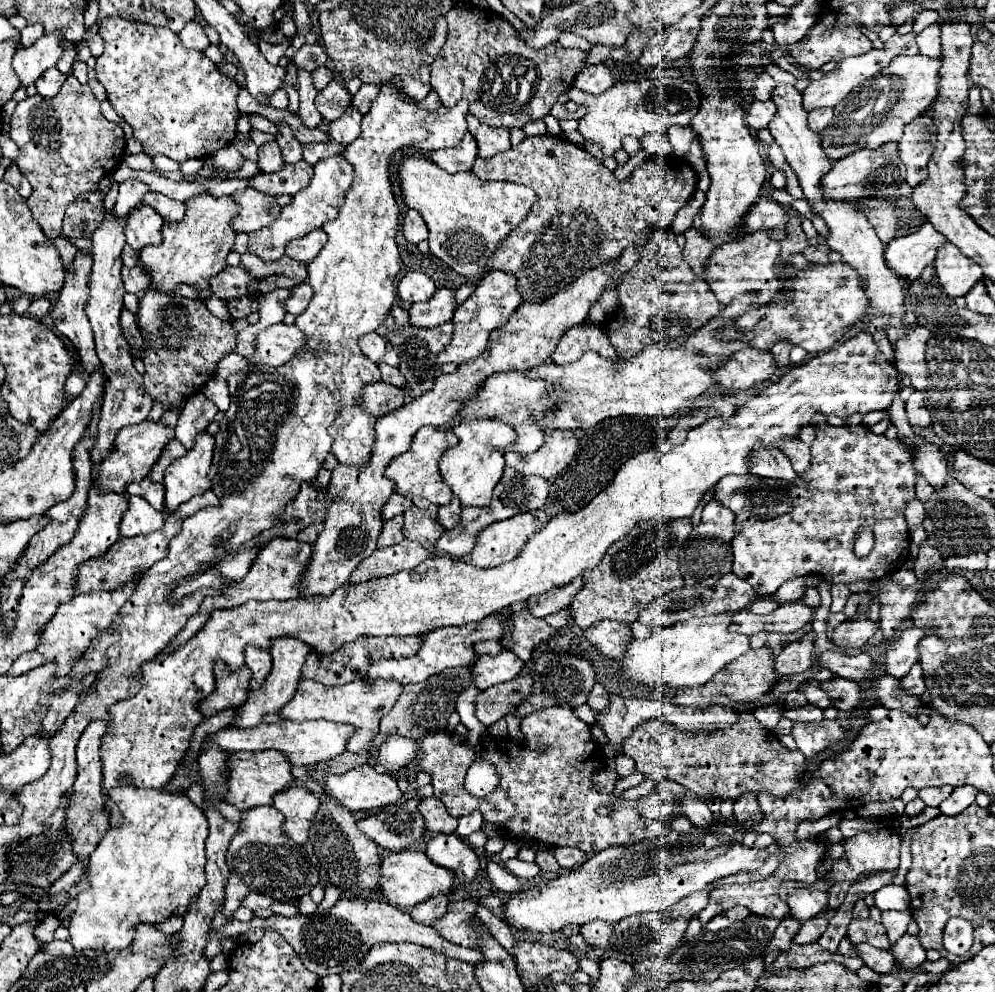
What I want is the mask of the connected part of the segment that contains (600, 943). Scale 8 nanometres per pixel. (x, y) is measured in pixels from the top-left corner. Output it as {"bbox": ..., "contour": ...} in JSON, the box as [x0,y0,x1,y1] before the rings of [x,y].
{"bbox":[580,921,612,949],"contour":[[[592,921],[580,927],[580,935],[584,937],[584,941],[592,947],[602,947],[608,949],[610,945],[610,935],[612,935],[612,925],[610,923],[600,923],[600,921]]]}

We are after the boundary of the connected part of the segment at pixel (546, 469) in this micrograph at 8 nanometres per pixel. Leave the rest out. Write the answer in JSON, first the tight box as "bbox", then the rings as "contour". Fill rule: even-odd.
{"bbox":[504,429,578,479],"contour":[[[552,429],[544,433],[544,445],[538,451],[528,455],[506,452],[504,458],[506,466],[514,467],[518,473],[552,479],[570,465],[570,461],[576,457],[576,451],[578,439],[572,431]]]}

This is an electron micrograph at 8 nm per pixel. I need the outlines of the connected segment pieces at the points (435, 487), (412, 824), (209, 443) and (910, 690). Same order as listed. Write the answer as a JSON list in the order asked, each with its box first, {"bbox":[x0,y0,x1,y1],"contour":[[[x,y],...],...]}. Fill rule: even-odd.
[{"bbox":[384,427,456,509],"contour":[[[422,427],[420,431],[416,431],[410,449],[404,455],[392,459],[384,475],[396,483],[394,491],[408,497],[416,507],[428,509],[430,505],[448,505],[452,499],[452,491],[448,491],[448,485],[440,479],[438,461],[440,455],[452,445],[456,445],[456,435],[452,429],[440,431],[438,427]]]},{"bbox":[358,799,424,851],"contour":[[[408,799],[396,805],[388,805],[378,815],[368,815],[366,819],[360,819],[358,827],[384,849],[402,851],[406,847],[412,847],[424,835],[416,803],[416,799]]]},{"bbox":[164,433,214,513],"contour":[[[200,433],[196,437],[194,449],[190,449],[184,457],[176,459],[164,473],[164,509],[174,513],[180,503],[188,501],[194,495],[202,495],[212,487],[208,479],[208,471],[212,465],[214,453],[214,437],[208,433]]]},{"bbox":[900,665,926,695],"contour":[[[912,665],[912,669],[900,679],[900,687],[908,693],[908,695],[922,695],[926,691],[924,687],[924,677],[920,671],[920,665]]]}]

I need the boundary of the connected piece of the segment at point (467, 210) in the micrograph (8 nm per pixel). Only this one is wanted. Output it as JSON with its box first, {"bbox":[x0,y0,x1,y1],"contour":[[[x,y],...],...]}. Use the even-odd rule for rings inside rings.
{"bbox":[398,153,538,279],"contour":[[[412,153],[398,163],[398,177],[402,201],[408,209],[416,209],[430,229],[430,253],[468,279],[484,275],[484,265],[492,257],[496,243],[522,223],[538,201],[528,185],[482,181],[472,171],[448,173],[430,159]]]}

